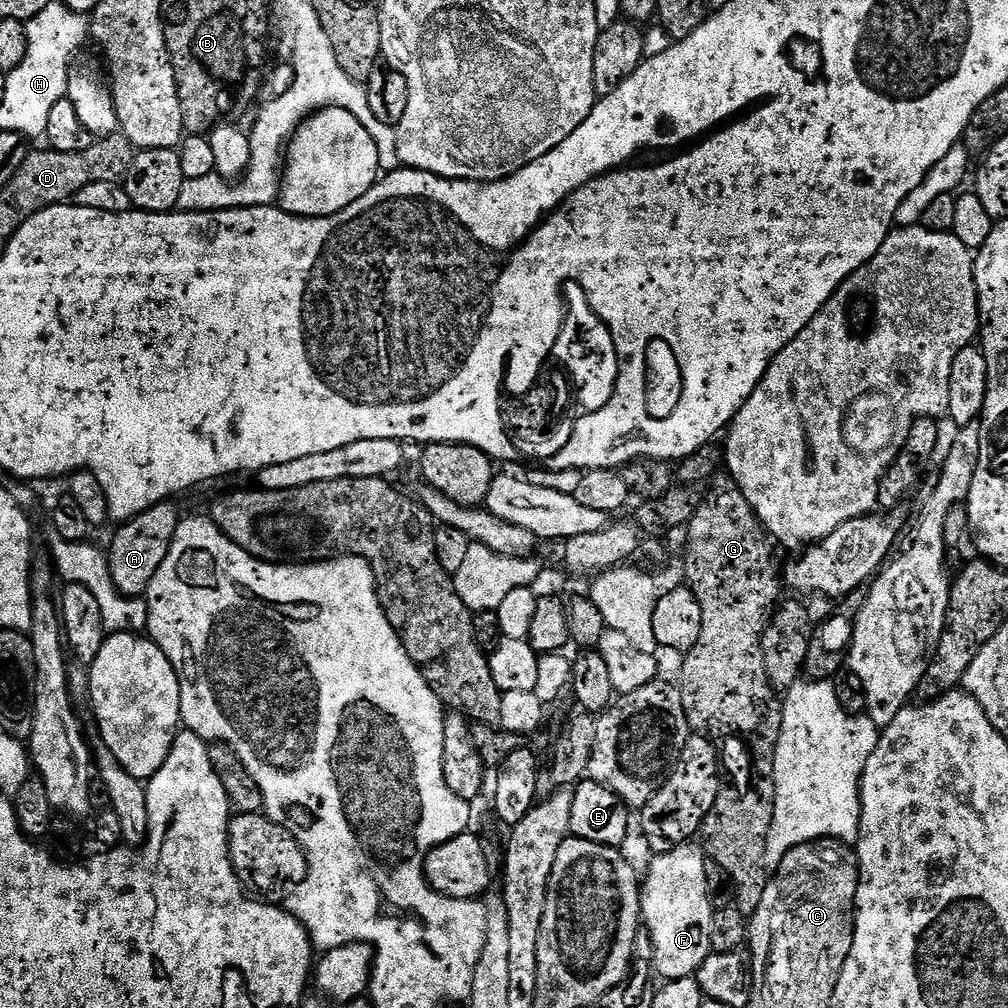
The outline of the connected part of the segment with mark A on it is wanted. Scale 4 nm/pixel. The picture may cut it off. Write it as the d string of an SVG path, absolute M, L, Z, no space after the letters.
M165 502L150 506L142 514L132 520L125 520L119 525L112 545L106 548L110 578L114 578L114 586L127 596L143 597L148 591L150 582L154 582L154 574L158 574L158 566L166 562L166 554L170 554L172 541L176 539L176 531L182 519L182 513L175 508L175 503Z

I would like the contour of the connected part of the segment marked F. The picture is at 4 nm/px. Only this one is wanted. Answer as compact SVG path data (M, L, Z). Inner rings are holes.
M691 843L681 844L678 848L671 848L669 852L661 852L655 857L656 861L648 868L648 877L642 880L640 894L640 914L646 931L652 938L652 945L656 951L654 968L657 973L664 975L665 981L681 980L687 976L695 977L702 962L713 953L710 926L714 907L712 898L707 890L705 853L699 847L692 848Z

